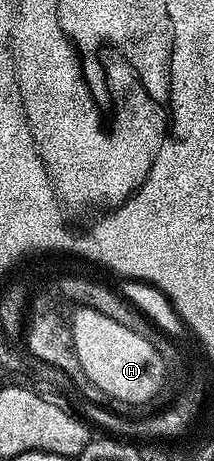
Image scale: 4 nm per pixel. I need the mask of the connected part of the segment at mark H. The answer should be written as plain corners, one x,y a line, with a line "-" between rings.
85,307
74,310
74,318
69,318
68,324
80,367
84,367
84,375
88,375
88,379
92,379
92,383
96,383
96,387
100,387
111,402
142,405
152,400
161,391
162,384
168,381
168,374
151,343
100,311

